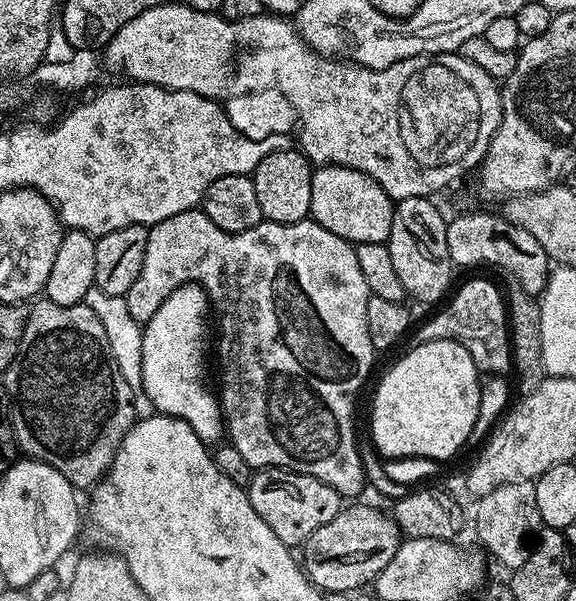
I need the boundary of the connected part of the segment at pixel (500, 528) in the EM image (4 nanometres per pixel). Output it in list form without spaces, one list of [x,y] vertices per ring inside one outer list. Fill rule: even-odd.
[[[535,482],[503,483],[494,488],[489,495],[483,496],[477,503],[480,504],[476,507],[476,531],[484,542],[483,550],[489,556],[492,554],[502,566],[508,567],[509,572],[518,570],[522,561],[526,561],[530,550],[529,544],[524,544],[524,539],[531,540],[542,526],[538,513]]]

